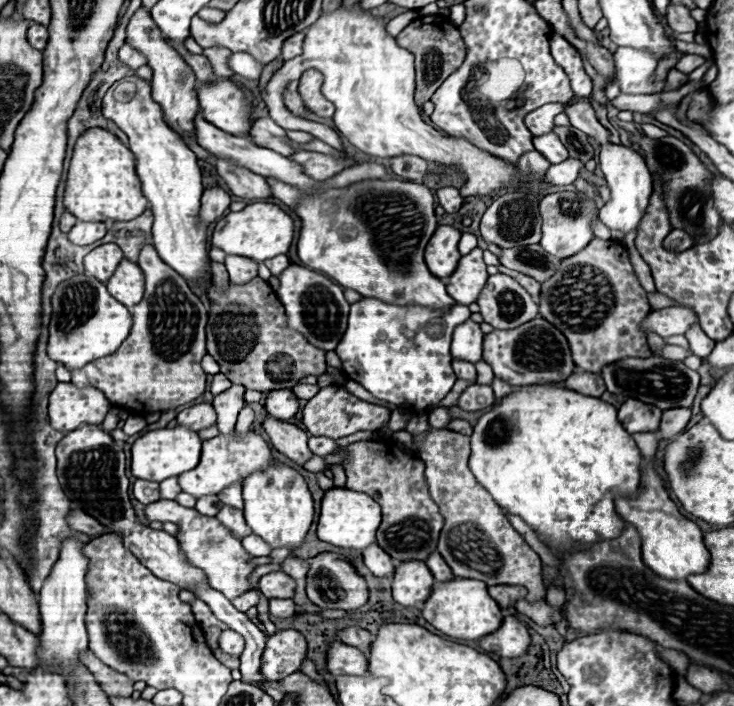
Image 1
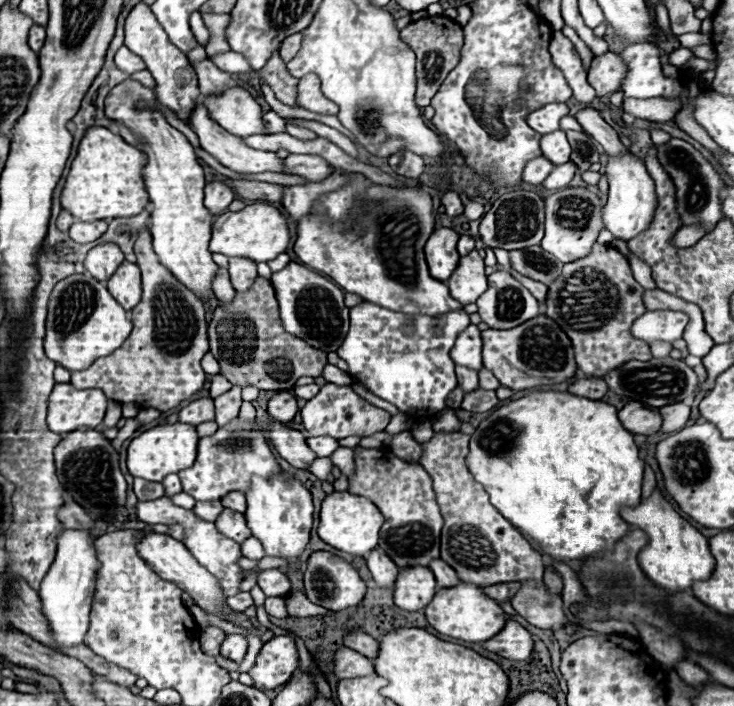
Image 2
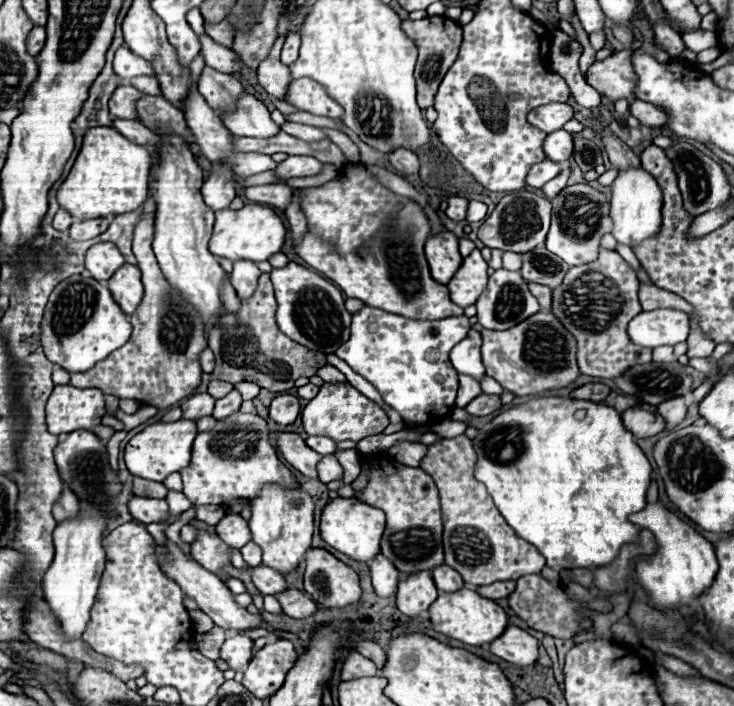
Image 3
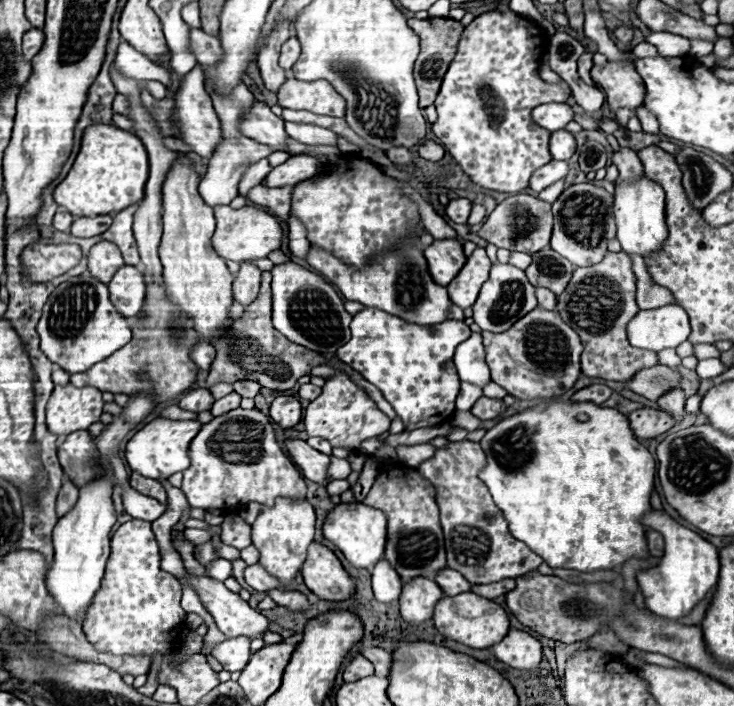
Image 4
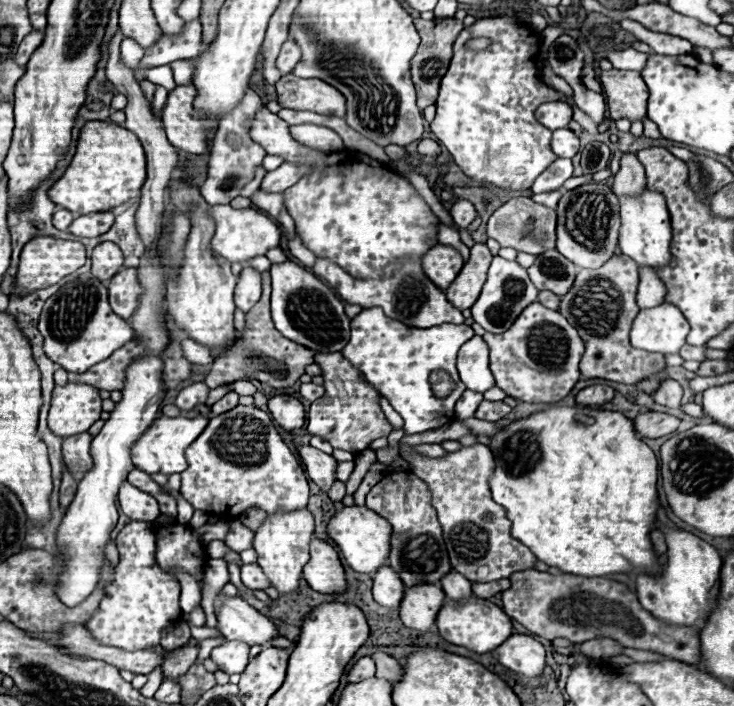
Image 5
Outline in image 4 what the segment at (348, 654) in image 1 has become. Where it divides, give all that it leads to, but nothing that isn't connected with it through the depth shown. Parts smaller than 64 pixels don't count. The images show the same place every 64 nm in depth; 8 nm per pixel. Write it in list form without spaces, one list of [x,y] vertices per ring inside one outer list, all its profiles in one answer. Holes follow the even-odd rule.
[[[356,654],[350,660],[350,664],[344,668],[342,678],[344,678],[344,682],[356,682],[356,680],[360,680],[364,676],[372,676],[372,674],[374,674],[374,664],[370,660],[366,660],[364,656]]]

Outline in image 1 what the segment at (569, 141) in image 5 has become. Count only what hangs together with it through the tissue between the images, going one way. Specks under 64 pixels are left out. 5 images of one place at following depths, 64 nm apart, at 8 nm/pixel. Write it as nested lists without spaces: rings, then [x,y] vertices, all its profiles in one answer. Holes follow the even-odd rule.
[[[552,132],[550,134],[544,134],[540,138],[534,138],[532,142],[534,142],[536,150],[540,154],[544,154],[544,158],[548,158],[548,162],[552,162],[552,164],[560,164],[560,162],[564,162],[568,158],[568,150],[558,140],[558,136],[552,134]]]

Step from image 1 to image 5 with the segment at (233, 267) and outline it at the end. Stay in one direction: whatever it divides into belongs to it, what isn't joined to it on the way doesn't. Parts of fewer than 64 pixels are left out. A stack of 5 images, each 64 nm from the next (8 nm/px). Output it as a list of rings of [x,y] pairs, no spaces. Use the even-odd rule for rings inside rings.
[[[244,266],[236,284],[234,302],[242,312],[248,312],[258,300],[260,300],[260,272],[254,270],[252,266]]]

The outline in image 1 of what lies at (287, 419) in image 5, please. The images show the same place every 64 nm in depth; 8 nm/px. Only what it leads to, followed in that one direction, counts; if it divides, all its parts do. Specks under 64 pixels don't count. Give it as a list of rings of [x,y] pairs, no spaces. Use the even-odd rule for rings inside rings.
[[[274,390],[266,396],[264,408],[272,418],[290,420],[298,412],[298,398],[292,394],[292,390]]]

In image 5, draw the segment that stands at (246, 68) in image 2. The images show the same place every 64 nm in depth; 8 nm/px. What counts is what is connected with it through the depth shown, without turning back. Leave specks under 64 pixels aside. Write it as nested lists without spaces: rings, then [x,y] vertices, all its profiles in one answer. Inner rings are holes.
[[[186,22],[186,28],[180,36],[170,38],[170,36],[162,36],[156,46],[152,46],[150,50],[146,50],[142,66],[150,68],[150,66],[164,66],[170,64],[174,60],[180,58],[198,58],[204,50],[208,50],[210,44],[202,42],[202,28],[200,22]]]

